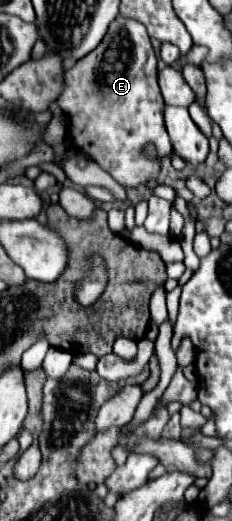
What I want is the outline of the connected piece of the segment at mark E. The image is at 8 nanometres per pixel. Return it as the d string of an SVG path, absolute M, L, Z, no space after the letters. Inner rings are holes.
M118 16L110 24L98 48L92 50L74 68L66 72L66 86L64 86L62 96L58 98L58 106L70 118L70 134L76 146L88 152L122 186L134 188L142 182L154 180L160 170L160 158L172 152L172 144L164 128L164 100L162 100L158 78L156 78L156 54L150 44L146 26L142 26L142 22ZM146 142L156 144L158 148L156 158L146 158L144 154L140 154Z

